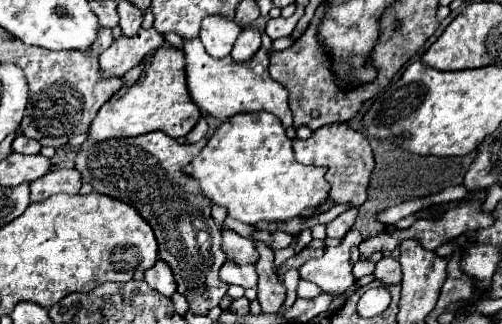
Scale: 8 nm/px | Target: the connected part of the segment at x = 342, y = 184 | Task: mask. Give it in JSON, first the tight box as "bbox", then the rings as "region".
{"bbox":[293,123,373,205],"region":[[[335,123],[335,125],[325,125],[313,131],[309,139],[293,139],[293,153],[295,159],[301,161],[303,165],[325,165],[329,167],[327,171],[327,181],[331,181],[331,191],[329,199],[335,203],[351,203],[351,205],[361,205],[367,199],[367,185],[369,185],[369,175],[373,171],[373,153],[367,137],[359,131],[349,129],[345,123]]]}

